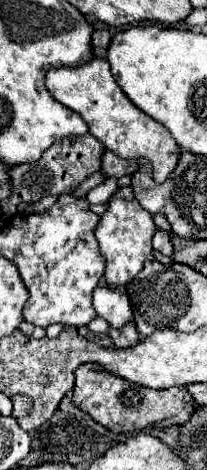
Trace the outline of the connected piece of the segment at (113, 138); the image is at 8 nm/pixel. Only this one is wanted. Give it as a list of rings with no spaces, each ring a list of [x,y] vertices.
[[[93,56],[91,62],[73,68],[49,68],[45,72],[45,86],[51,96],[77,112],[89,126],[89,132],[101,140],[101,144],[123,158],[147,158],[153,164],[153,180],[157,184],[165,182],[167,176],[179,162],[179,146],[167,128],[155,122],[151,116],[135,108],[125,92],[117,86],[111,68],[105,58]]]

